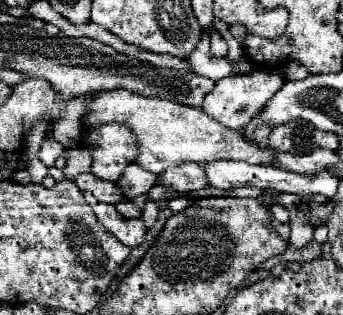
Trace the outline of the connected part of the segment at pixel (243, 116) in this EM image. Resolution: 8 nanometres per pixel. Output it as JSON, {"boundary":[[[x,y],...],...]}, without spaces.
{"boundary":[[[259,69],[253,71],[253,73],[247,73],[247,75],[225,77],[225,79],[215,83],[213,91],[209,91],[205,95],[205,101],[203,101],[201,109],[209,117],[219,121],[221,125],[227,125],[231,129],[241,129],[251,121],[251,117],[261,113],[265,103],[271,99],[273,93],[277,93],[277,89],[283,85],[283,81],[285,79],[283,79],[281,73],[269,73],[269,71],[259,71]]]}

